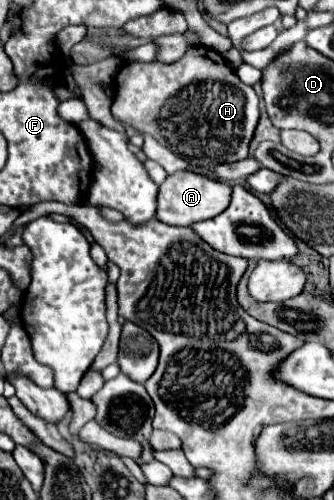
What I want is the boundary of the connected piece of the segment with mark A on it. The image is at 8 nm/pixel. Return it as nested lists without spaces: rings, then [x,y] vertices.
[[[177,171],[167,175],[167,179],[159,187],[157,195],[157,219],[167,225],[193,225],[197,221],[211,219],[227,209],[231,201],[231,185],[207,179],[203,175],[195,175],[191,171]]]

